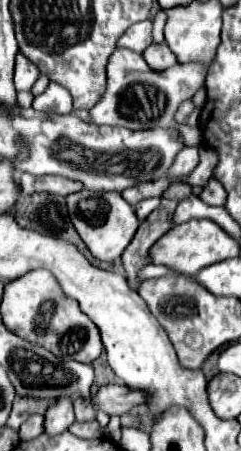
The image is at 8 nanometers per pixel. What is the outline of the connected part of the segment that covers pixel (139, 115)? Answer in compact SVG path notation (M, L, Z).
M116 49L108 61L108 85L102 99L90 109L90 121L94 125L110 125L110 127L126 127L126 129L154 129L154 127L178 127L186 145L200 143L200 129L192 129L186 125L178 125L174 121L174 113L178 105L204 87L208 67L204 63L186 63L174 65L166 71L152 71L148 63L144 63L140 53L128 49Z

